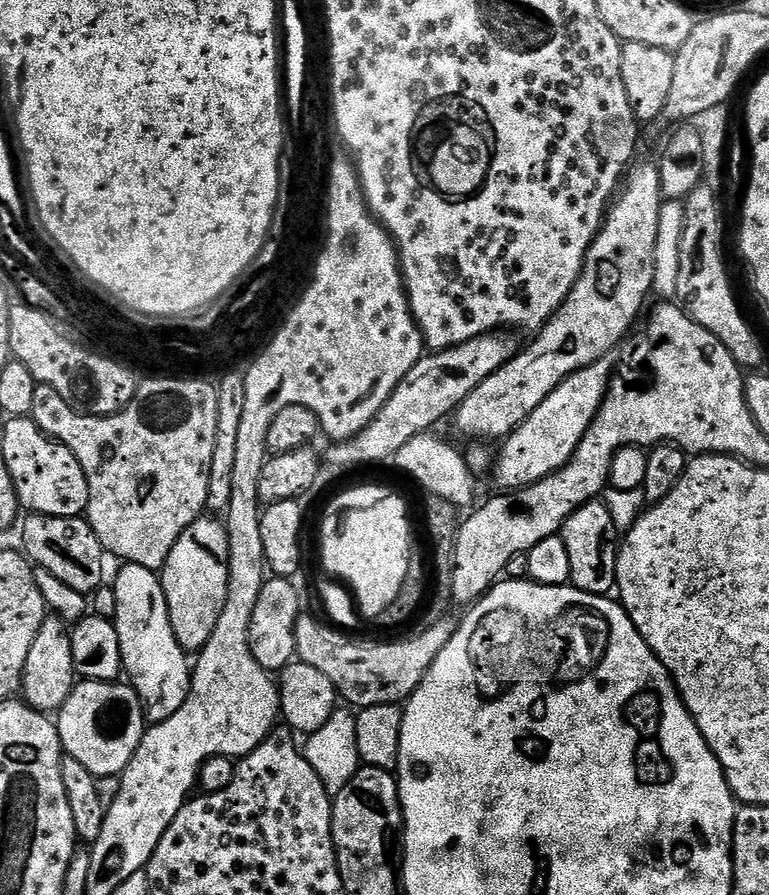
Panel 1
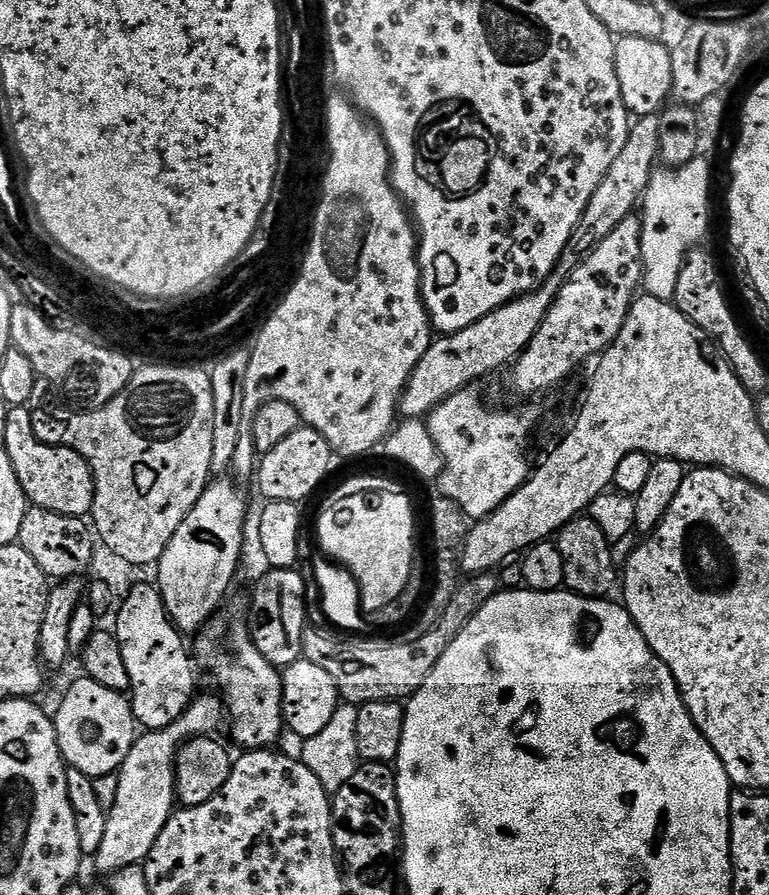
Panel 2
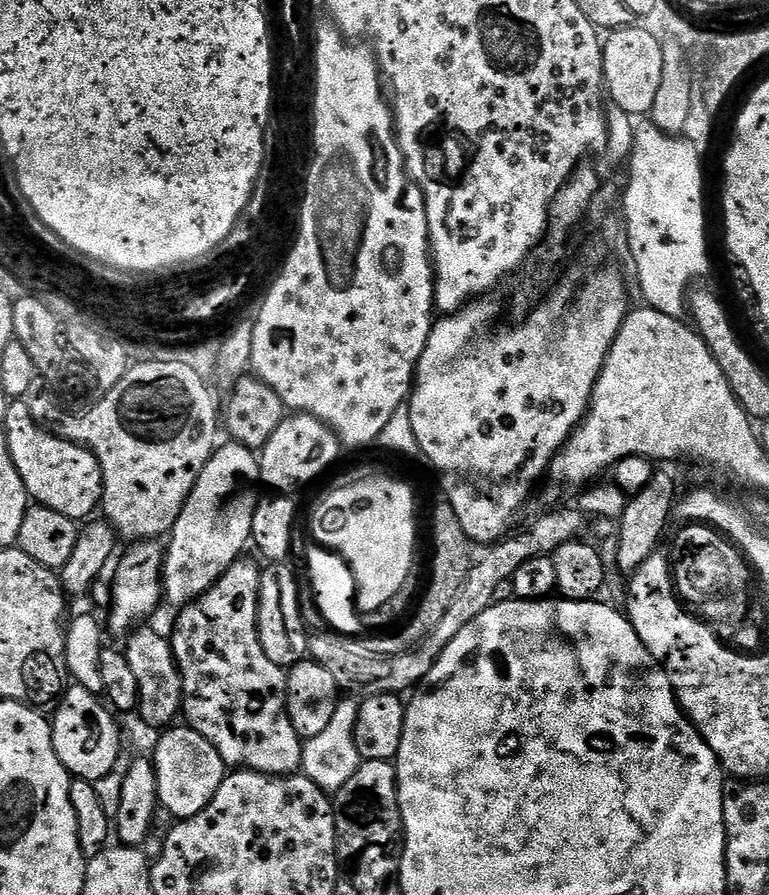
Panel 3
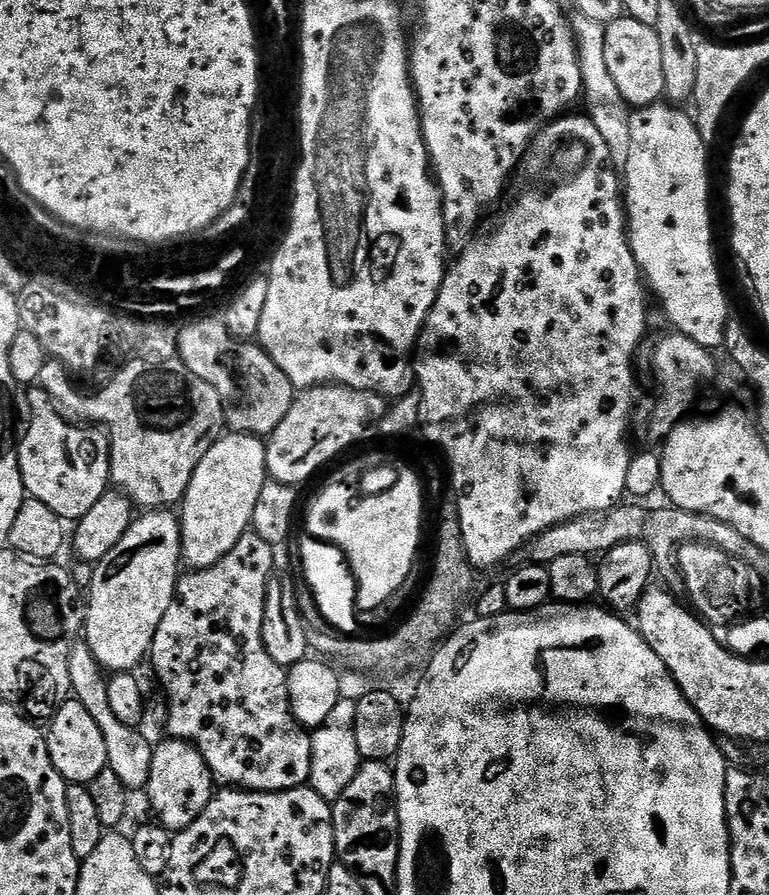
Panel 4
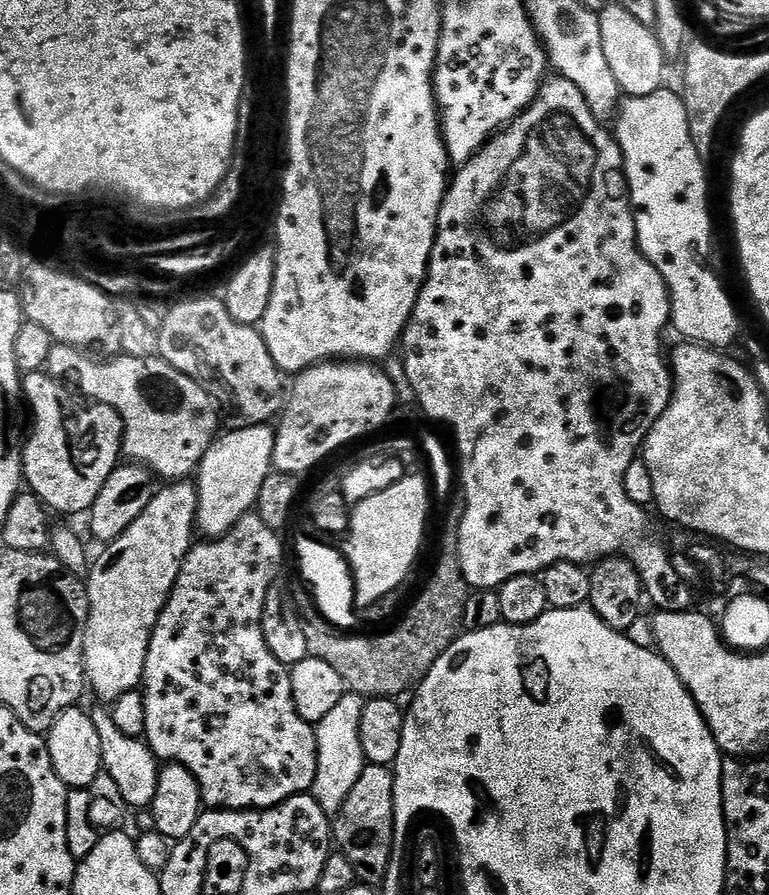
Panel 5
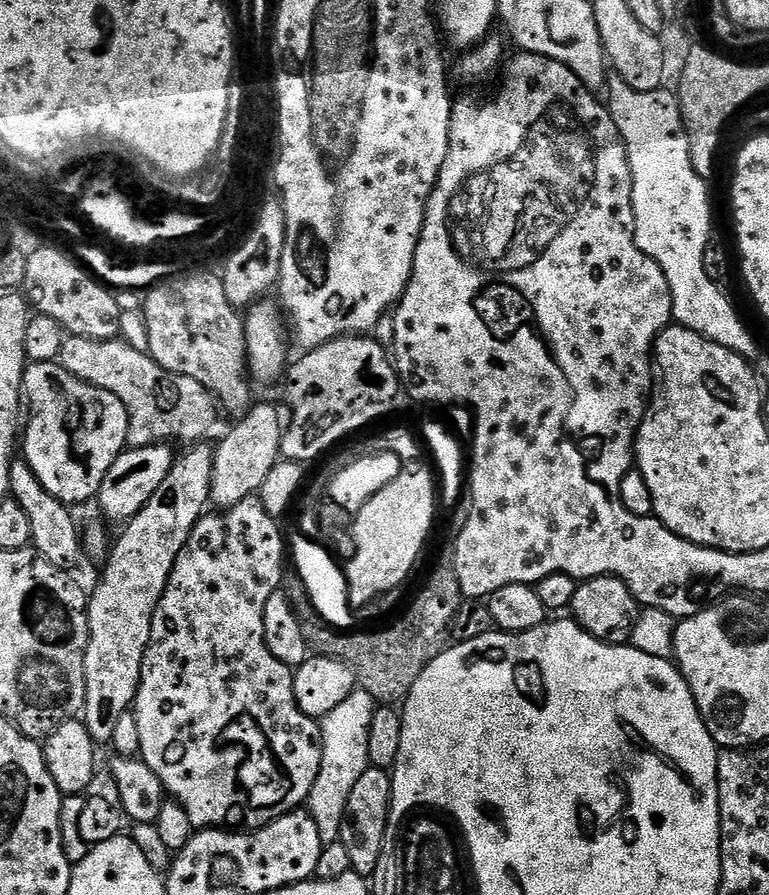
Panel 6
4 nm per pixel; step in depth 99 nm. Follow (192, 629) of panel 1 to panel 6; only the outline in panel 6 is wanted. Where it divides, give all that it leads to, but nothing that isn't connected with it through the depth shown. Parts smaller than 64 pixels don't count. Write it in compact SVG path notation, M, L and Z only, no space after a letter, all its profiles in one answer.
M257 403L239 417L240 420L224 436L224 441L214 448L214 466L212 467L211 503L217 509L232 508L246 497L259 493L266 474L281 459L280 437L282 420L268 404Z

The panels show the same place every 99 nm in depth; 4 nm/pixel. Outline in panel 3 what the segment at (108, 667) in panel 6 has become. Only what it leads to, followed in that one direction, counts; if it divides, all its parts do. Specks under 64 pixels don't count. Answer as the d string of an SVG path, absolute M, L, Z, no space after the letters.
M159 539L141 540L133 543L128 553L119 557L117 566L117 574L110 580L111 585L111 607L107 613L108 624L106 620L106 628L109 633L112 632L116 636L123 637L125 634L131 633L137 626L143 625L144 620L159 604L162 604L162 573L164 571L164 553L165 545Z

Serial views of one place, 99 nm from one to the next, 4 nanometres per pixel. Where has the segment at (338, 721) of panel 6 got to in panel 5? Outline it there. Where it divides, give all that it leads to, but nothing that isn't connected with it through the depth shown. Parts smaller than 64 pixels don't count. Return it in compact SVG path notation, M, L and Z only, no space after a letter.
M351 690L345 691L338 706L333 706L330 714L315 724L316 729L316 773L310 794L322 806L322 810L335 814L342 810L342 802L346 802L350 790L354 790L358 778L362 778L365 758L362 754L362 742L358 739L358 721L362 718L362 706L365 697Z

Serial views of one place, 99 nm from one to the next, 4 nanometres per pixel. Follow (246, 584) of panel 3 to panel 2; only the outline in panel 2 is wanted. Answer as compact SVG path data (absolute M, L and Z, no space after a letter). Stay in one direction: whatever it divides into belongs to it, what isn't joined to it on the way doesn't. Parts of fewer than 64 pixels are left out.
M243 611L228 612L217 614L200 629L195 637L196 650L194 648L194 656L197 661L199 659L210 671L216 675L216 684L219 695L224 701L227 719L232 720L232 736L241 744L241 749L251 750L253 748L270 748L277 742L280 731L285 731L284 711L282 710L282 672L281 669L275 668L270 662L266 662L266 658L262 658L262 654L258 654L258 646L254 646L254 642L248 633L248 625L246 616Z

